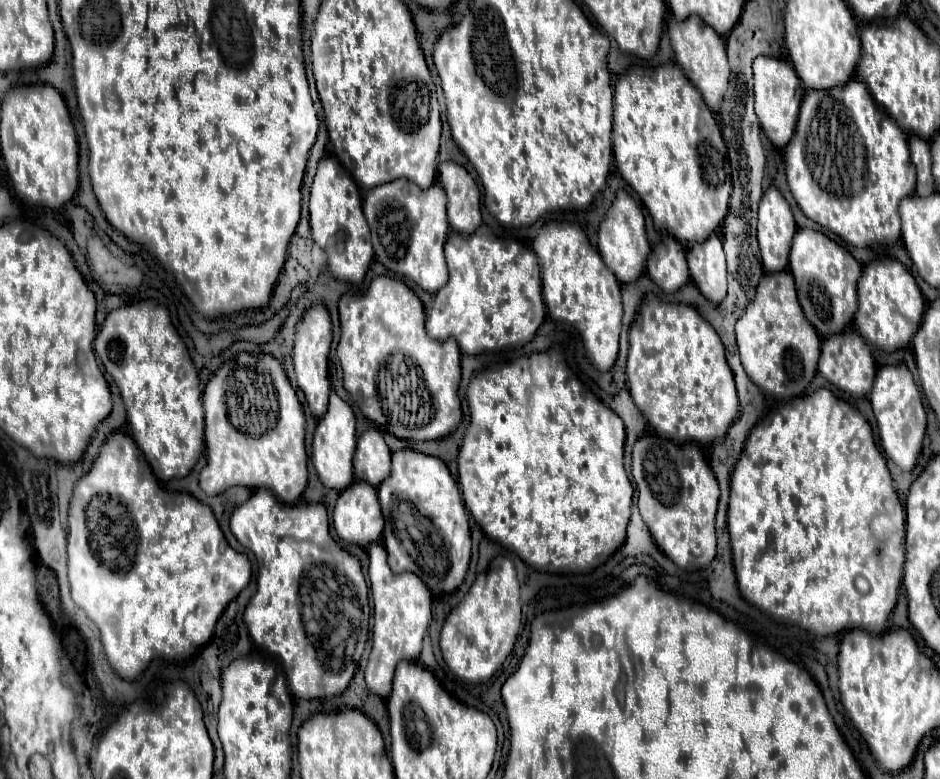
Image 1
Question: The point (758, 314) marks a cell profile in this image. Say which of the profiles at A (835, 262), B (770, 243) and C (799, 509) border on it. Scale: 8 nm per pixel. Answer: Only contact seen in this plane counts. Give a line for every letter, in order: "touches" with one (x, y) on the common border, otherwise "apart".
A: touches (802, 306)
B: touches (776, 271)
C: touches (793, 397)

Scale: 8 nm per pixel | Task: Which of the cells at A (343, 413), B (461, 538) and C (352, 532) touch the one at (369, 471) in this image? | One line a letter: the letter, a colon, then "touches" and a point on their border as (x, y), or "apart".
A: touches (352, 459)
B: touches (389, 470)
C: touches (366, 482)

